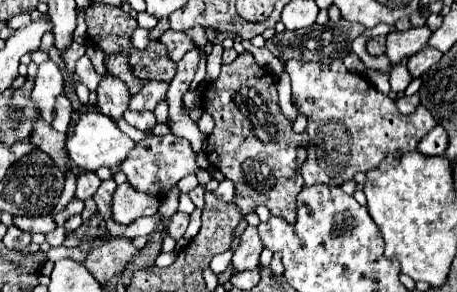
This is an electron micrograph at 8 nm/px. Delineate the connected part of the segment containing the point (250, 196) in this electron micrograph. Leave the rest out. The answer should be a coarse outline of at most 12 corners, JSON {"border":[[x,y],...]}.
{"border":[[253,54],[201,104],[209,162],[243,214],[293,222],[309,136],[279,112]]}

